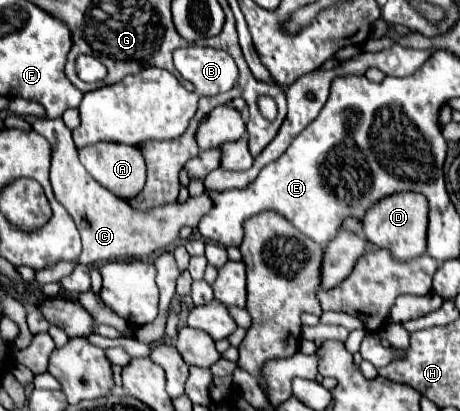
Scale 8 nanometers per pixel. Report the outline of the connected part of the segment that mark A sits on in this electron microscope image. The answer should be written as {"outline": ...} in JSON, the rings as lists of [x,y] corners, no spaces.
{"outline":[[[94,144],[90,148],[78,150],[78,154],[80,154],[80,162],[94,176],[94,180],[100,182],[104,188],[108,188],[110,192],[114,192],[114,196],[128,200],[134,198],[144,188],[146,166],[138,148],[130,148],[122,144]]]}

